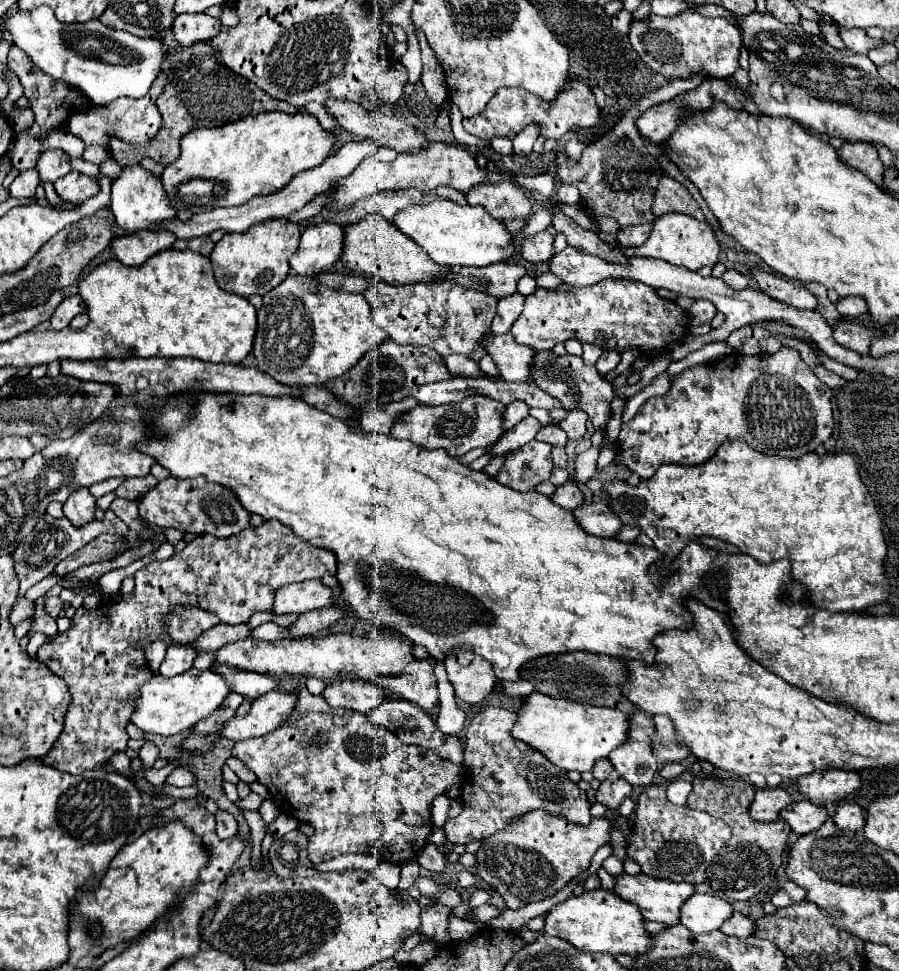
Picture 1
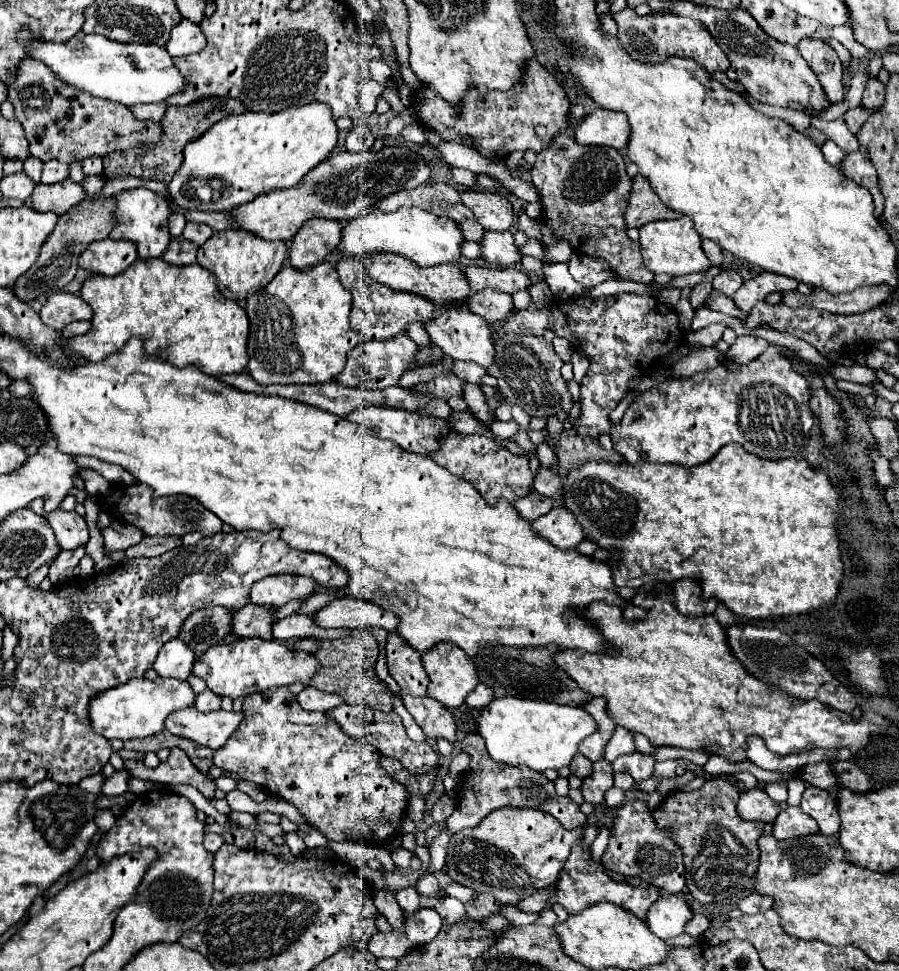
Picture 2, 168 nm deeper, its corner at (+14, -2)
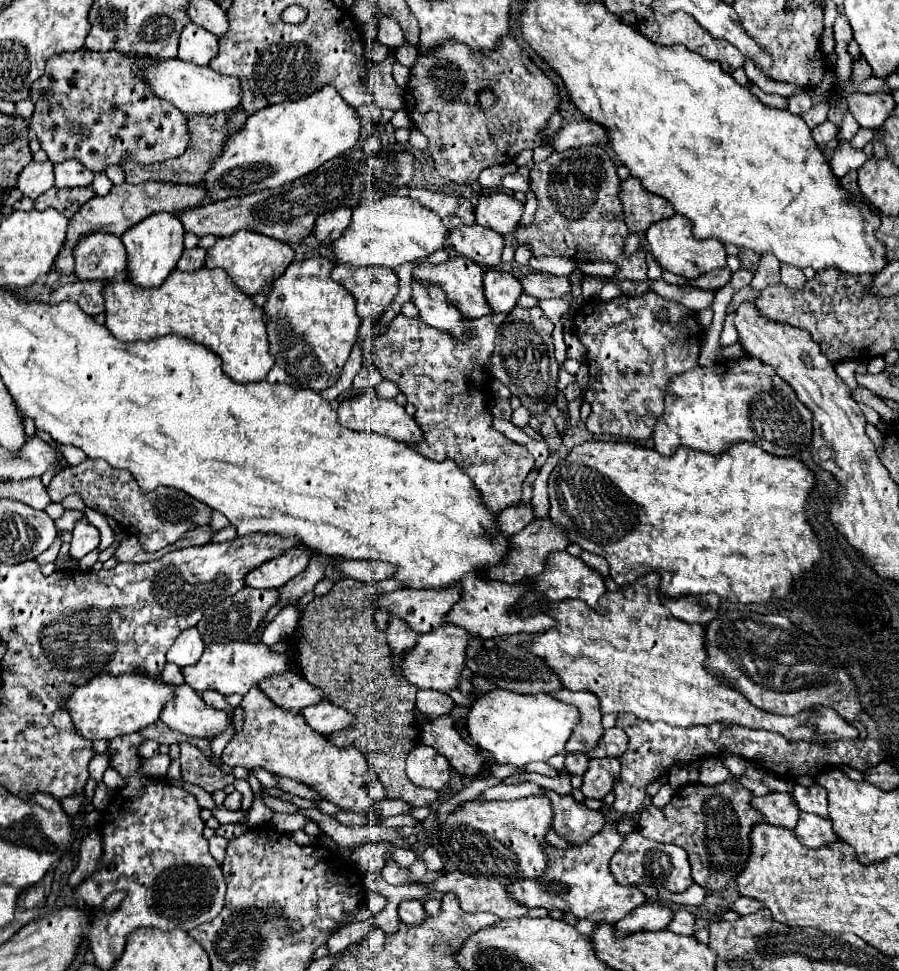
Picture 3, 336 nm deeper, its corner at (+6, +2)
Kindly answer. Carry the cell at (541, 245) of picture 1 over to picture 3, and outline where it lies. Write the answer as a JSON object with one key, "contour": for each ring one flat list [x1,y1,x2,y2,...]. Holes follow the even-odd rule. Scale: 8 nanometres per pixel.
{"contour":[[479,224,463,226,449,230,447,248,485,266,499,266,505,238,499,232,491,232,491,228,481,228]]}

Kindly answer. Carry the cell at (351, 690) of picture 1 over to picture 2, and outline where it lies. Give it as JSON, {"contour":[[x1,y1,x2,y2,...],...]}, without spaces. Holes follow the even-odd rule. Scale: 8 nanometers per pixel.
{"contour":[[307,686,301,694,297,694,297,702,303,710,309,710,309,712,327,712,329,708,343,704,341,696,317,692,317,688,313,686]]}

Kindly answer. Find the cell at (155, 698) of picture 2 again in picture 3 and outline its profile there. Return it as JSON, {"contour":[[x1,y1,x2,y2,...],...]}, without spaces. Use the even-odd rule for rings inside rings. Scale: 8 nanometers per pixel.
{"contour":[[123,674,123,676,95,676,87,684,75,688,71,698,67,700,67,710,73,718,75,728,89,740,113,740,123,734,133,734,149,724,157,722,161,716,161,708,173,700,173,686,149,680,137,674]]}

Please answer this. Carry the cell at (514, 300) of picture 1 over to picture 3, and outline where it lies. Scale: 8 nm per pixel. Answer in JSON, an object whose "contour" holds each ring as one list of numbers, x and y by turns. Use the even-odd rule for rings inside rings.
{"contour":[[487,270,483,274,485,298,493,312,511,312,521,296,521,284,515,276,501,270]]}

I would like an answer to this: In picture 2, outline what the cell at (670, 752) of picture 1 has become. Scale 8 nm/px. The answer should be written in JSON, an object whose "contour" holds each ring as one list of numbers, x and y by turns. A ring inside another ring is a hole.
{"contour":[[617,728,611,736,611,740,605,744,605,750,603,750,603,758,613,762,617,756,623,756,625,752,633,752,635,750,635,744,633,744,633,738,631,738,631,732,625,730,625,728]]}

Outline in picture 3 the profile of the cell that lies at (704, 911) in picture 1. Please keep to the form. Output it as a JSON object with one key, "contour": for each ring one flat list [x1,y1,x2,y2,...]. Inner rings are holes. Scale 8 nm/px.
{"contour":[[647,902,641,904,639,908,635,908,633,912,629,912,629,916,625,916,623,920,619,920,615,924,617,934,625,936,625,934,633,934,639,930,665,930,669,926,669,920,673,918,673,910,665,904,659,902]]}

